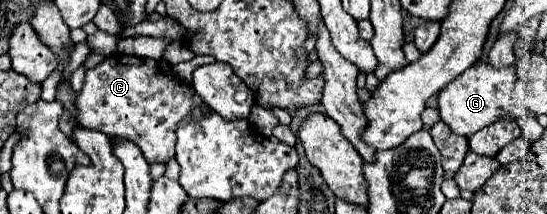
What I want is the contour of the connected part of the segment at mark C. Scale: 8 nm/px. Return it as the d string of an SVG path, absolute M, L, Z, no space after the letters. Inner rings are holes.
M111 55L103 63L91 67L85 75L85 85L77 95L81 125L103 131L109 137L129 139L141 147L149 163L165 163L175 153L177 123L193 107L207 107L193 87L179 81L169 63L129 55Z

